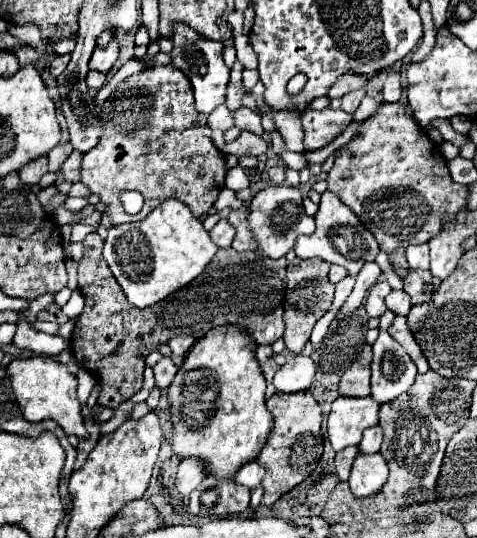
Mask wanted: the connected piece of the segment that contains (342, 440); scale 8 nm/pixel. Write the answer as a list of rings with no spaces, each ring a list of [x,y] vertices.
[[[338,397],[328,415],[328,435],[334,451],[358,445],[362,431],[378,423],[378,409],[380,405],[372,401],[372,397]]]

